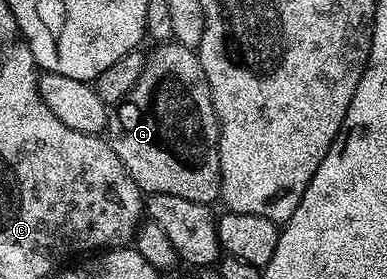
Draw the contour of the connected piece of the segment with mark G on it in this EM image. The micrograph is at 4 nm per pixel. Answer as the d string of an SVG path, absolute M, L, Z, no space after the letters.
M174 41L158 44L154 48L155 52L147 55L147 64L141 73L141 77L137 81L137 85L133 85L133 89L125 96L123 102L114 108L113 114L110 116L106 138L109 140L111 148L117 153L117 157L121 157L121 161L125 165L125 169L133 177L133 181L139 187L140 191L147 195L156 195L157 193L173 193L173 197L185 197L189 201L197 201L198 203L214 204L220 198L219 190L221 189L221 161L219 160L219 118L215 116L213 109L213 101L209 93L209 81L205 77L205 69L201 69L201 61L198 54L192 48L181 45Z

